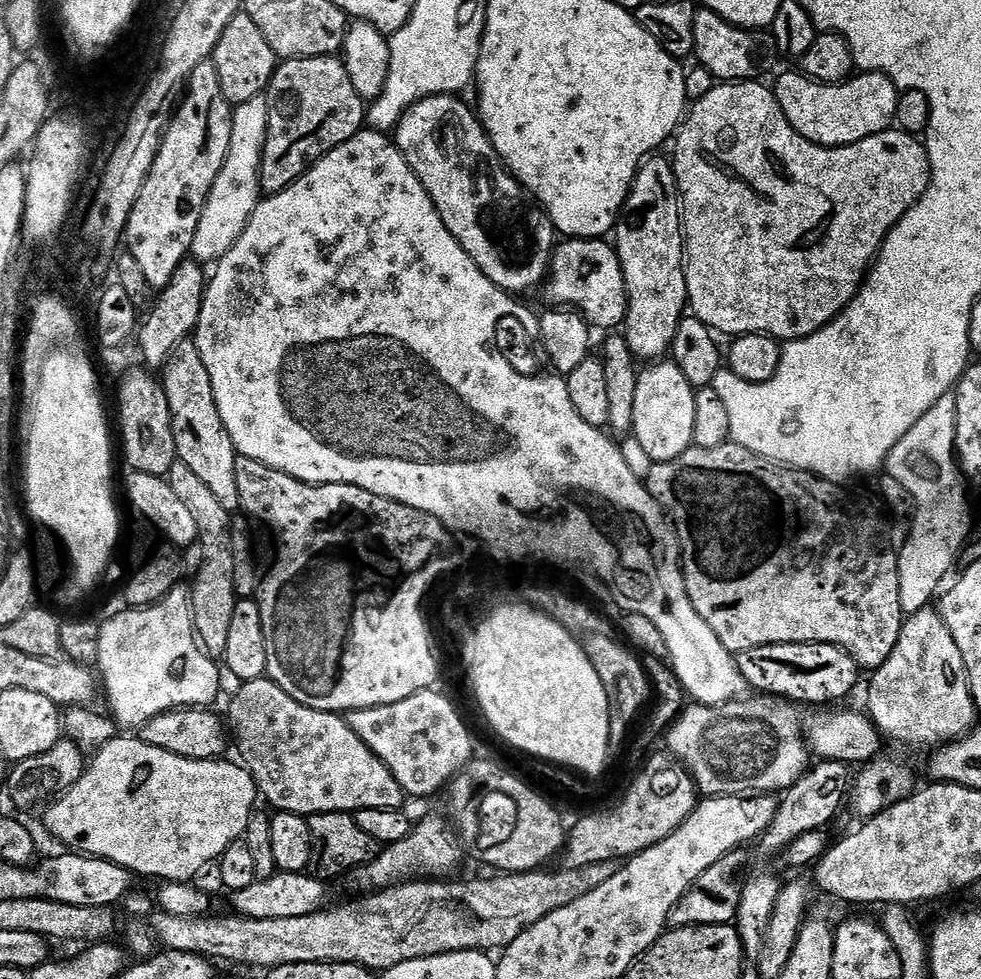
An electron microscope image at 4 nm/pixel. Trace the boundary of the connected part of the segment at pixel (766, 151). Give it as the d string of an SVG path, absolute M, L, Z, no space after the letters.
M755 80L717 83L716 87L710 90L710 94L706 94L706 98L695 101L687 109L674 137L675 144L676 153L671 153L670 159L676 175L676 187L680 189L682 205L688 308L691 315L697 316L713 333L725 332L728 338L762 334L772 337L777 342L787 342L806 338L822 330L822 326L829 324L854 299L890 230L920 201L922 194L926 194L932 177L928 151L913 133L889 130L882 134L874 134L870 138L862 138L862 142L854 142L845 148L827 148L815 144L802 138L802 134L798 134L798 130L790 126L786 114L782 114L782 106L778 106L775 91L769 85L767 88L764 82Z

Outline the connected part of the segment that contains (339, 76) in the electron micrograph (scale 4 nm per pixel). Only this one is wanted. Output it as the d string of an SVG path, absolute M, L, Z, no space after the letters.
M311 56L286 60L266 89L268 133L260 159L260 190L271 194L288 188L326 153L354 138L366 124L366 101L354 90L343 59Z

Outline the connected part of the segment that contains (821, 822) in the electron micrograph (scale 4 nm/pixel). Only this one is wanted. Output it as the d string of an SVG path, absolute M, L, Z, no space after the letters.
M822 760L815 766L809 767L804 775L779 797L774 822L770 822L770 826L758 841L758 847L766 855L779 857L784 849L790 846L790 842L794 842L794 838L802 838L802 834L807 832L827 829L827 824L839 814L840 803L843 800L845 803L850 792L849 765L837 760Z

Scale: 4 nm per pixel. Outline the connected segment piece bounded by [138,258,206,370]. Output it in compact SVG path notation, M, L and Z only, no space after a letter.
M189 258L181 261L174 270L173 277L169 284L158 292L154 303L151 305L152 313L148 316L148 321L141 323L138 328L138 340L140 336L140 356L145 360L147 367L152 370L163 369L167 364L172 351L189 339L195 333L196 323L200 317L200 307L204 301L204 290L206 287L206 272L195 259Z

